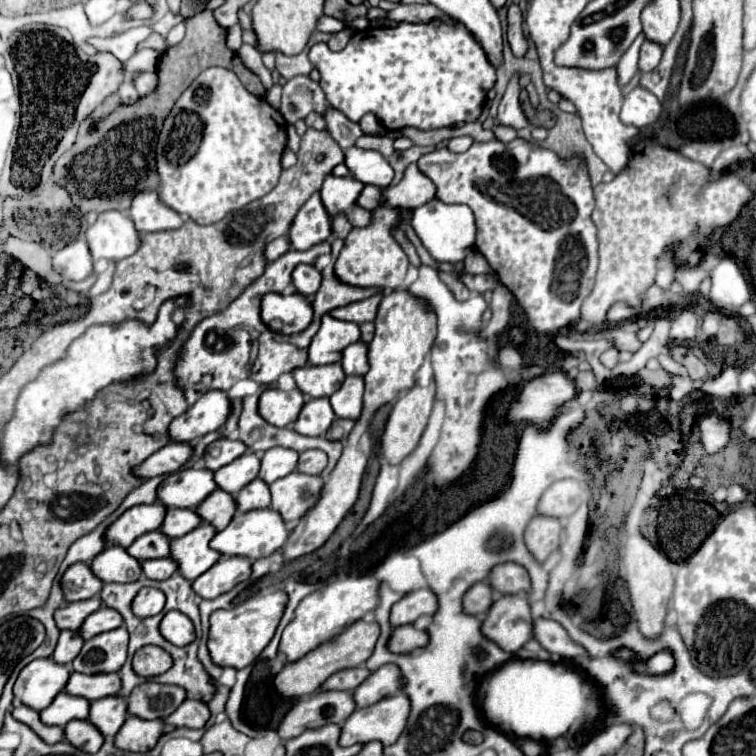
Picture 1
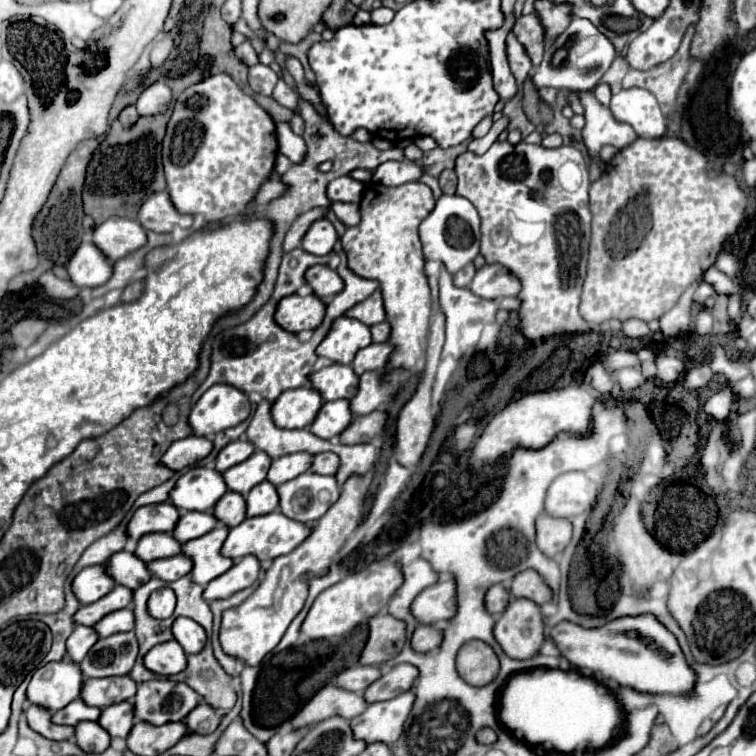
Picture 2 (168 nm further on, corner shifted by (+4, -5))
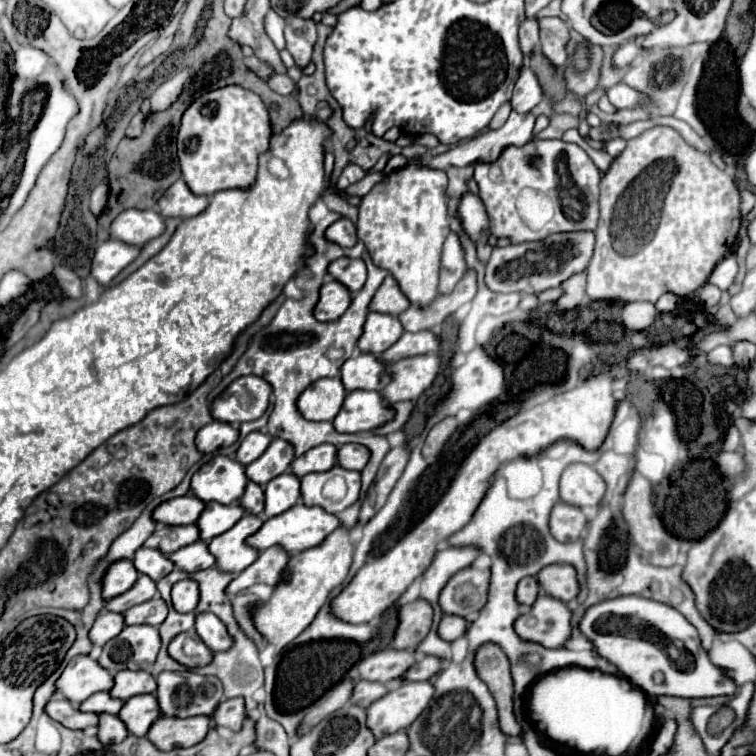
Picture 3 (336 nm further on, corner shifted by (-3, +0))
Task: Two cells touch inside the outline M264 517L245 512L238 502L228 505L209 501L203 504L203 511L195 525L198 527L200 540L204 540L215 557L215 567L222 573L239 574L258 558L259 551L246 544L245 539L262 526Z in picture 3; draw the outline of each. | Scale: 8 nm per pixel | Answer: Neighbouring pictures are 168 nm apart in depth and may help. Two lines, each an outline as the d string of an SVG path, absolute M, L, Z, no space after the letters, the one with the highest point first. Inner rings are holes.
M209 501L207 504L203 504L203 511L195 522L200 540L204 540L208 544L214 537L237 524L243 515L245 515L245 510L238 502L221 505L215 504L215 501Z
M245 512L237 524L221 533L207 546L215 557L215 567L222 573L239 574L258 558L259 551L246 544L245 539L262 526L264 517Z

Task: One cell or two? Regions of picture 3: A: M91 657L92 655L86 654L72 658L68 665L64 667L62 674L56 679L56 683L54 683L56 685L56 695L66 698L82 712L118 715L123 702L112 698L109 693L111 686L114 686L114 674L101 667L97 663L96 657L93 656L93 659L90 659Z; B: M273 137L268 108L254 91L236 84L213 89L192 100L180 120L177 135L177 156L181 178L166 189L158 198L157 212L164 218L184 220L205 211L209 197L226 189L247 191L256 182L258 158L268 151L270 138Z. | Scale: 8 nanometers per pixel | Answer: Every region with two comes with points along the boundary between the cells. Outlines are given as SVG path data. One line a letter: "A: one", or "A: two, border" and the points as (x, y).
A: two, border (108, 691), (100, 690), (94, 692), (77, 706)
B: two, border (180, 178), (191, 192), (198, 195), (204, 194), (208, 197)

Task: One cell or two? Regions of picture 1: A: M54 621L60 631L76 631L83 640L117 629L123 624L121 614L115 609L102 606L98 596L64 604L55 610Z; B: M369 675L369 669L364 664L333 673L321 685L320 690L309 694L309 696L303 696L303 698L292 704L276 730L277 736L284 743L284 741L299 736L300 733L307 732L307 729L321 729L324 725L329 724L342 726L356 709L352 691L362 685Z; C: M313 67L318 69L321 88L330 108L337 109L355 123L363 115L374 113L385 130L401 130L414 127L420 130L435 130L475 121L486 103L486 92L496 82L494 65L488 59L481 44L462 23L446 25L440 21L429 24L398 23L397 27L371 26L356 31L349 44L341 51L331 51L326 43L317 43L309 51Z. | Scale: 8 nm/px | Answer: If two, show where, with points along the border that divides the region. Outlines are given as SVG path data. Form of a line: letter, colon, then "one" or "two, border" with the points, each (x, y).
A: two, border (101, 606), (82, 621), (77, 629), (78, 631)
B: two, border (320, 690), (334, 689), (349, 690), (351, 692)
C: one

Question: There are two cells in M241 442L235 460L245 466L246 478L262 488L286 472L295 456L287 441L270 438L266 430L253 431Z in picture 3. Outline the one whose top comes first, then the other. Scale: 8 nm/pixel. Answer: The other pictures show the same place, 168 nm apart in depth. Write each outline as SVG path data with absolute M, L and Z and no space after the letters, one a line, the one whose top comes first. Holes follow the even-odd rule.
M258 430L249 433L241 442L235 454L235 460L246 466L258 459L266 451L266 448L272 442L272 438L270 438L266 430Z
M272 438L266 451L245 466L246 478L263 488L268 481L287 471L294 456L294 449L287 441Z

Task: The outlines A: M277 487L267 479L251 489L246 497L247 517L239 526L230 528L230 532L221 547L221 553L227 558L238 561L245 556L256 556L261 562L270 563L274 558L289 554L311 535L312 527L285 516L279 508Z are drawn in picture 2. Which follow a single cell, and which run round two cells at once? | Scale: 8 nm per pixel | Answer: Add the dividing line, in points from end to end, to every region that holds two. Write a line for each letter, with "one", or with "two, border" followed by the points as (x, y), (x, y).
A: two, border (278, 509), (262, 515), (248, 517)

